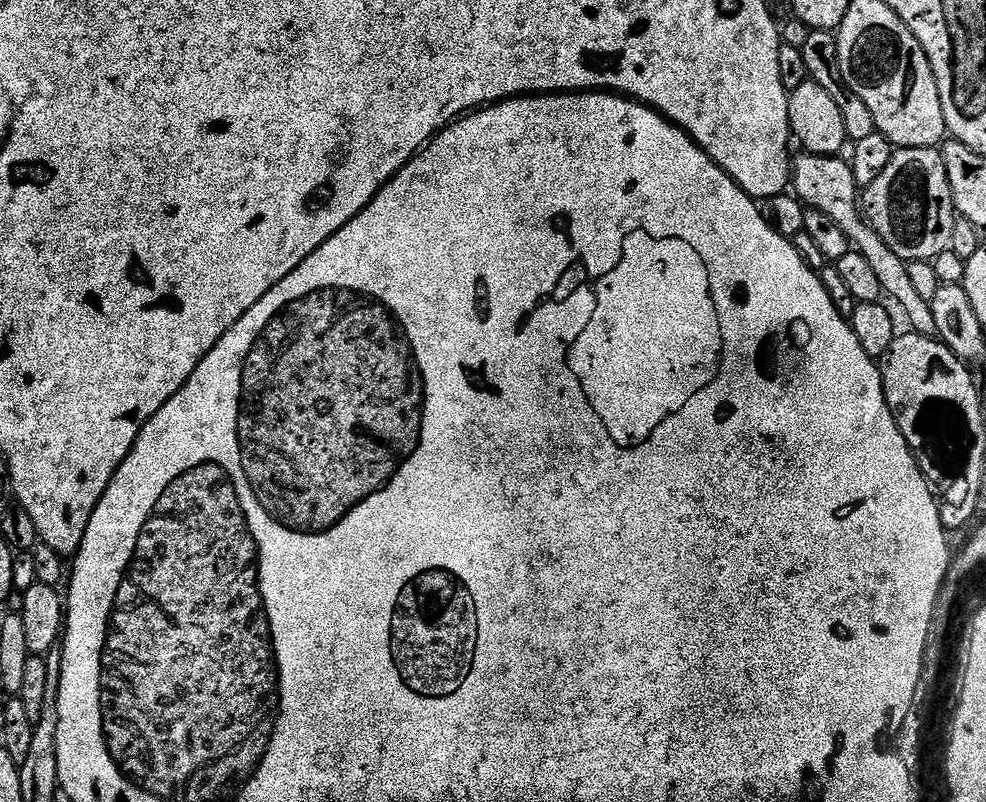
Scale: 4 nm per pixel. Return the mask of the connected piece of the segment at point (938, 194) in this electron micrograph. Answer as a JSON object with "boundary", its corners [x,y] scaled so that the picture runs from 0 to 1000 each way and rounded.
{"boundary":[[[909,185],[900,204],[899,212],[895,212],[894,219],[887,227],[882,227],[880,234],[874,239],[874,263],[881,279],[884,281],[886,288],[892,293],[895,302],[899,302],[899,307],[903,307],[903,312],[907,312],[907,317],[911,317],[911,322],[916,324],[940,324],[944,327],[951,317],[962,313],[963,292],[968,292],[968,277],[971,272],[970,258],[966,251],[966,238],[963,237],[963,222],[959,222],[959,207],[957,206],[957,196],[949,185]]]}

